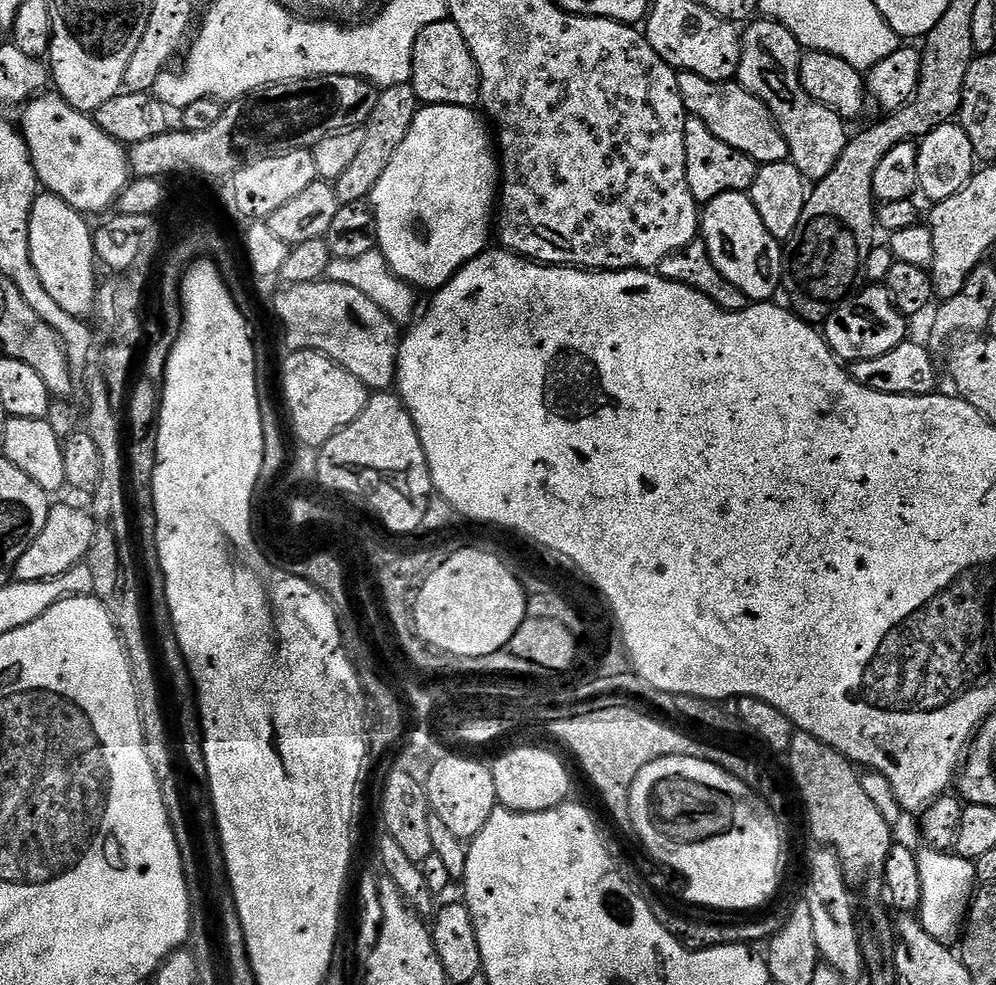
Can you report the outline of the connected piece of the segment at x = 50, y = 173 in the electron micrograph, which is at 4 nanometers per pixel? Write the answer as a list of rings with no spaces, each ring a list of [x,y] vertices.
[[[41,94],[28,101],[24,112],[22,131],[28,143],[28,153],[36,171],[37,181],[44,184],[49,193],[62,198],[74,210],[85,214],[91,212],[107,213],[108,206],[119,199],[121,193],[128,189],[130,183],[130,156],[125,145],[119,144],[110,134],[101,130],[89,113],[74,110],[58,94]]]

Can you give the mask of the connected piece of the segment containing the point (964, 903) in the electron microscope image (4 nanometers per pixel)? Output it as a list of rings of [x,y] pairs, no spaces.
[[[924,850],[918,855],[918,874],[922,874],[922,902],[918,909],[920,925],[926,930],[926,934],[930,934],[930,938],[934,938],[938,942],[951,945],[953,942],[959,941],[968,919],[968,909],[972,907],[972,897],[978,888],[975,863],[963,860],[962,857],[955,854]]]

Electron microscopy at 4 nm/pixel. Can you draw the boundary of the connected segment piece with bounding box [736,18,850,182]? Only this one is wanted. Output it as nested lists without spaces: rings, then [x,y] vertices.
[[[756,18],[743,29],[740,38],[742,58],[736,80],[750,94],[754,94],[770,110],[782,138],[786,138],[788,160],[804,175],[805,181],[826,178],[834,170],[834,162],[846,150],[850,139],[849,125],[834,110],[814,102],[800,85],[800,44],[776,20]]]

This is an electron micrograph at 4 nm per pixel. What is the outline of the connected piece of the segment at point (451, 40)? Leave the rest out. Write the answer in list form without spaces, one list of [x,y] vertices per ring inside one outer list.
[[[445,18],[426,26],[414,42],[412,78],[410,81],[417,101],[421,105],[441,104],[475,109],[480,104],[480,71],[462,38],[462,30]]]

